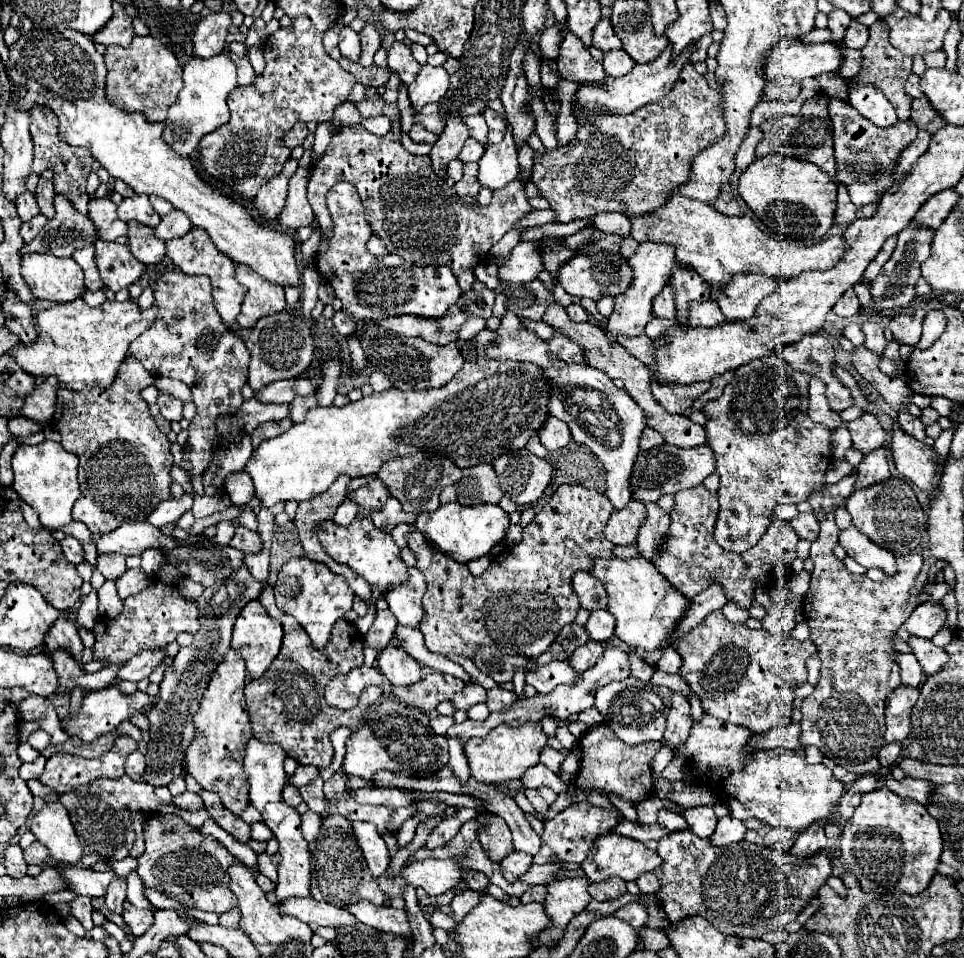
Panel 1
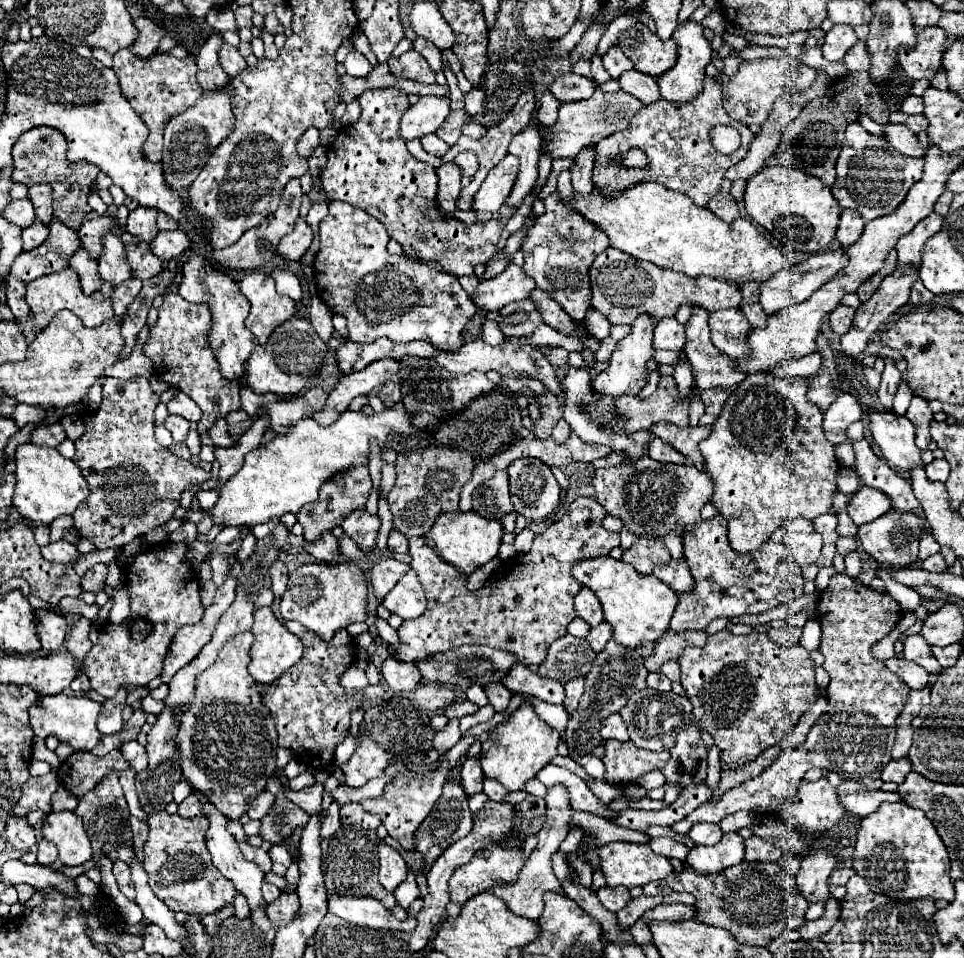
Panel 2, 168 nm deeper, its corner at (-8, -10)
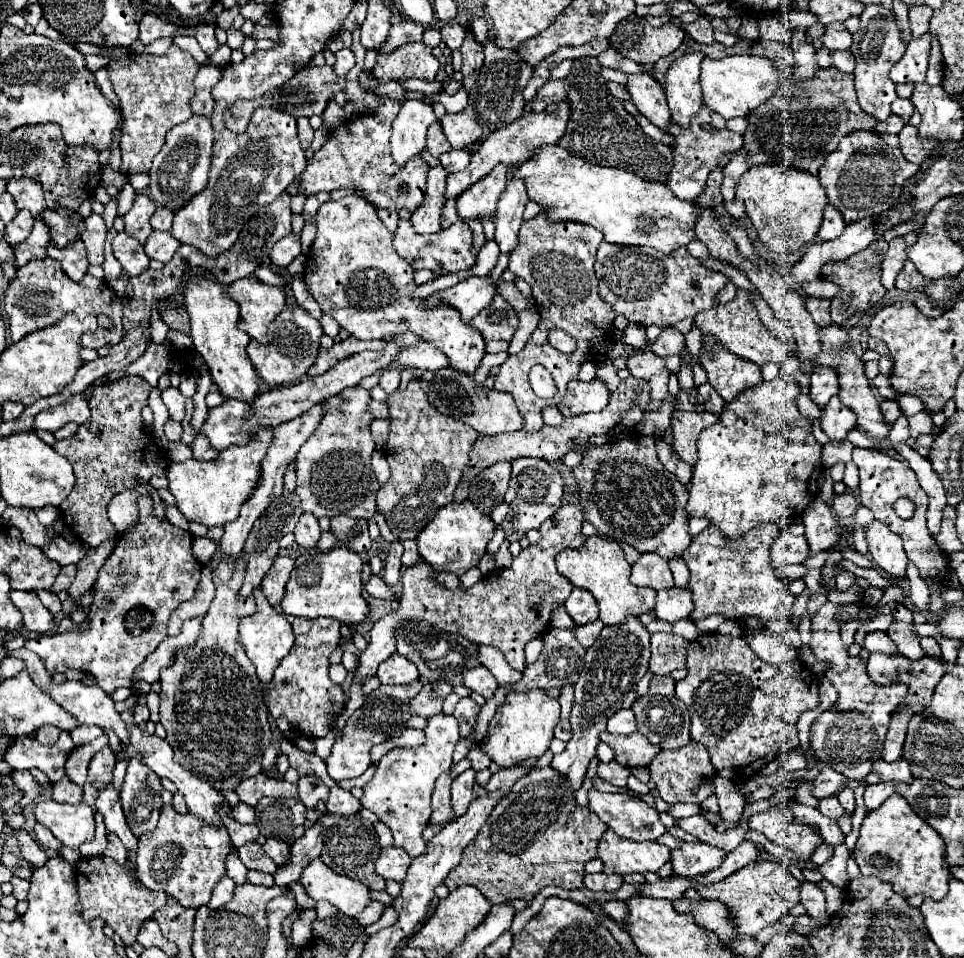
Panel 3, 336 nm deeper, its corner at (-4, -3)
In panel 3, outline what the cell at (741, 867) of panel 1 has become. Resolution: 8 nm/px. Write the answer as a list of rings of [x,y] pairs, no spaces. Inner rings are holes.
[[[756,861],[736,871],[736,875],[724,879],[724,883],[716,883],[712,887],[696,887],[696,891],[702,895],[702,899],[718,899],[726,903],[736,917],[738,933],[754,937],[760,929],[776,923],[800,902],[799,885],[798,880],[780,863]]]

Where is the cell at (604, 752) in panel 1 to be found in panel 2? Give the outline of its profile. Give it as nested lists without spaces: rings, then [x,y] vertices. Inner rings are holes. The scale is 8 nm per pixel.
[[[606,740],[604,748],[606,754],[602,762],[606,766],[606,782],[612,786],[628,786],[646,772],[662,768],[670,758],[670,752],[640,750],[632,742]]]

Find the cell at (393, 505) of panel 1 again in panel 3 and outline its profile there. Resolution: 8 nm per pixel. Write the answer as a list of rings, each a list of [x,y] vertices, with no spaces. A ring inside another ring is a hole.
[[[392,543],[390,545],[390,551],[386,555],[386,565],[384,565],[384,573],[382,573],[382,579],[388,583],[388,585],[396,585],[400,581],[400,567],[402,567],[402,545],[400,543]]]

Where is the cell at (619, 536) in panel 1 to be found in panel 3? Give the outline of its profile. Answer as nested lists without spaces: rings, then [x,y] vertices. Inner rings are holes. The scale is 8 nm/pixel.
[[[640,555],[638,563],[632,567],[630,581],[640,587],[652,587],[654,591],[672,589],[674,585],[668,561],[658,555]]]

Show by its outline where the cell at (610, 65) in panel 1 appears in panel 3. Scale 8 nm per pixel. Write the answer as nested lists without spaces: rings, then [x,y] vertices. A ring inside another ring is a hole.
[[[648,73],[628,75],[628,91],[636,109],[658,129],[668,133],[672,123],[672,115],[666,103],[664,89],[656,83],[656,79]]]

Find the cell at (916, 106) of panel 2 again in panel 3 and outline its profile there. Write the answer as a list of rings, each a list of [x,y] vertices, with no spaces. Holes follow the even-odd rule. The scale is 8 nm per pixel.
[[[896,99],[896,101],[892,103],[892,113],[898,115],[898,117],[902,117],[904,123],[910,121],[912,111],[914,111],[914,105],[912,105],[910,99]]]

